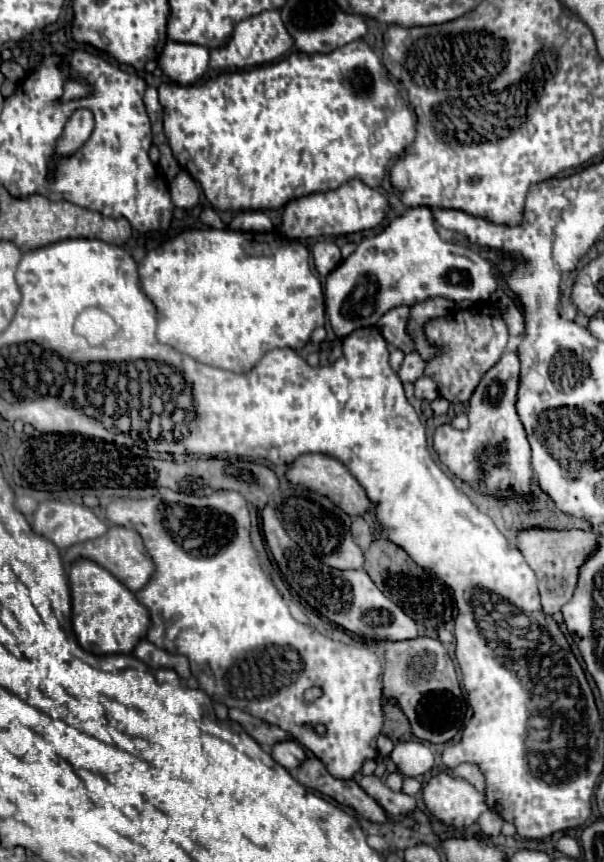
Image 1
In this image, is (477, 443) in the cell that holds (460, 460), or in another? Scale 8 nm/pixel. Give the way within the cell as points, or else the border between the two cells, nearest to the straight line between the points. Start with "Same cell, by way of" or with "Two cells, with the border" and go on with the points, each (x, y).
Same cell, by way of (462, 448)

